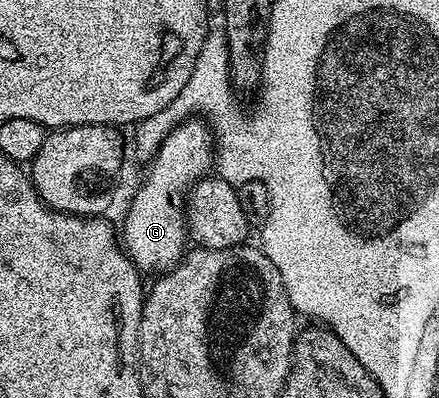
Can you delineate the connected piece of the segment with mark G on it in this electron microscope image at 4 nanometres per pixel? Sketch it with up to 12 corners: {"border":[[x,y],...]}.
{"border":[[202,121],[165,136],[127,206],[121,245],[140,272],[178,266],[185,199],[212,173]]}

